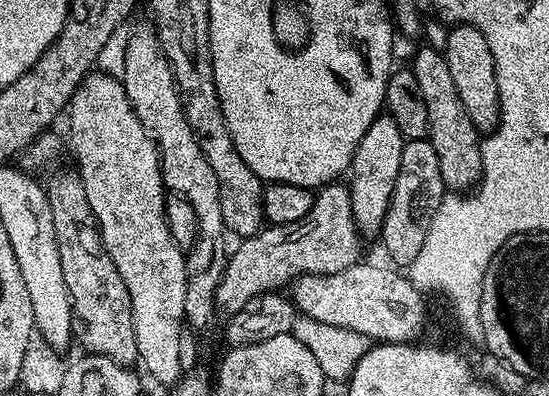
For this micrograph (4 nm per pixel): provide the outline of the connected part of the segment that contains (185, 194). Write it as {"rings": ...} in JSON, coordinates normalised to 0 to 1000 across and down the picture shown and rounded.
{"rings":[[[275,68],[255,71],[239,83],[235,114],[230,116],[228,187],[222,199],[233,255],[240,260],[251,308],[284,361],[291,381],[291,437],[299,452],[301,477],[311,492],[330,495],[353,525],[353,551],[361,556],[357,606],[341,629],[335,669],[339,672],[339,773],[335,806],[341,826],[352,833],[379,828],[386,806],[397,798],[393,735],[415,667],[417,639],[408,636],[412,578],[404,551],[404,510],[397,500],[397,449],[375,409],[375,389],[339,308],[335,270],[328,255],[328,232],[321,225],[321,199],[306,149],[291,126],[282,78]]]}

